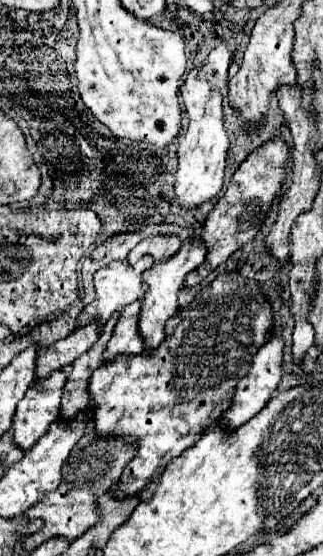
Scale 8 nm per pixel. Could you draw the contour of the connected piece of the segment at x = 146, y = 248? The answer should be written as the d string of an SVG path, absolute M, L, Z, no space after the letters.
M156 235L148 241L140 241L140 245L136 245L136 249L132 249L132 253L128 255L128 261L130 261L130 265L134 265L144 255L150 255L150 257L154 257L156 263L164 263L174 253L178 253L180 247L182 247L182 241L178 237L174 237L174 235L170 235L170 237Z

